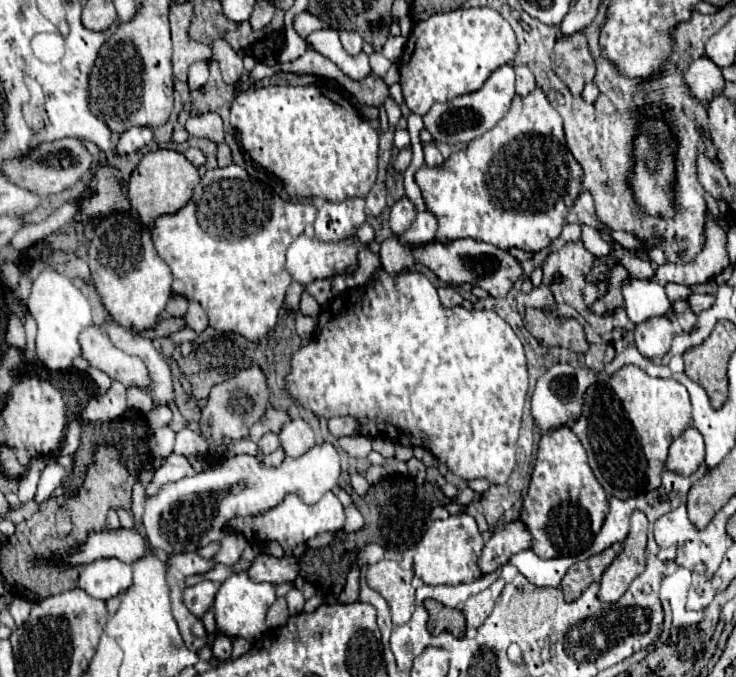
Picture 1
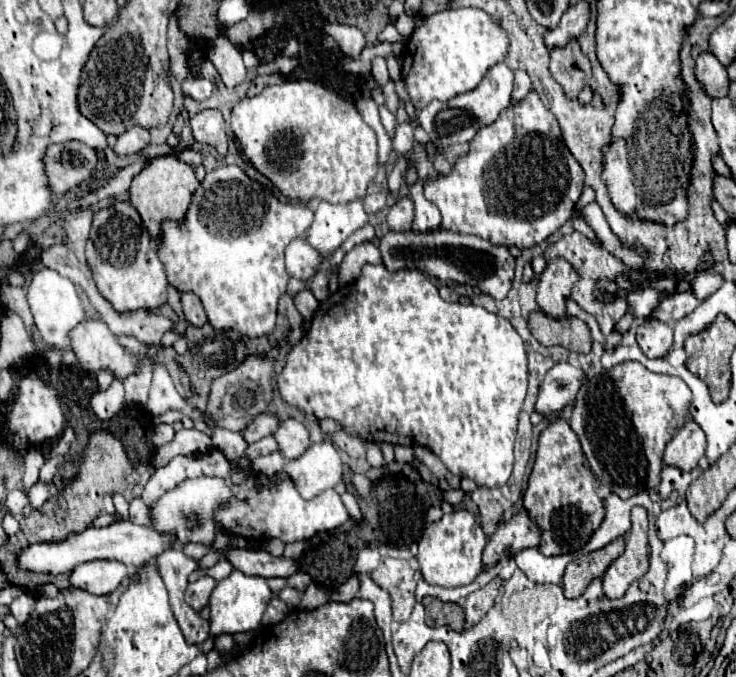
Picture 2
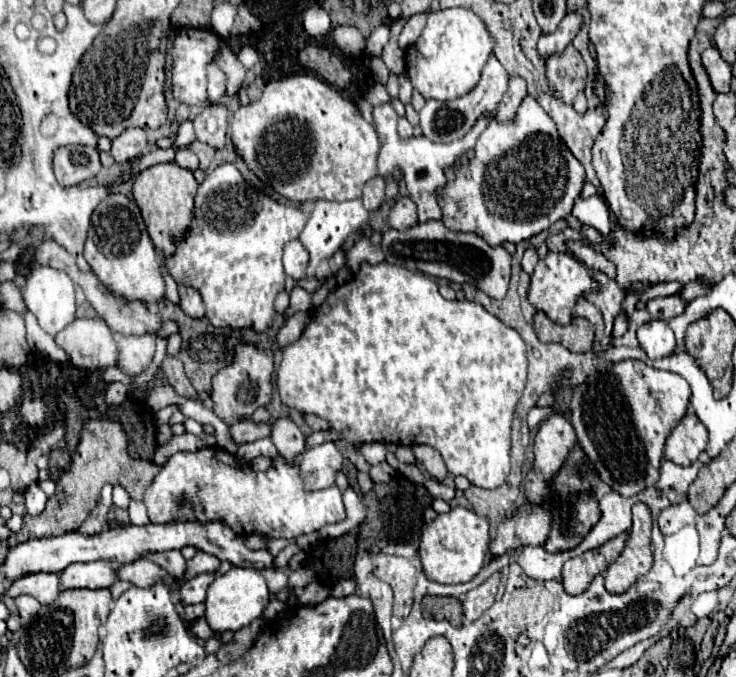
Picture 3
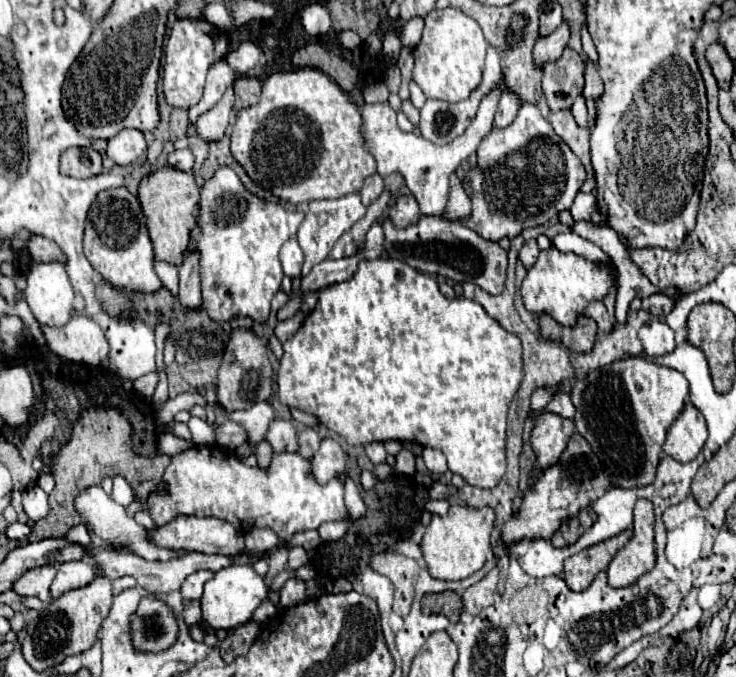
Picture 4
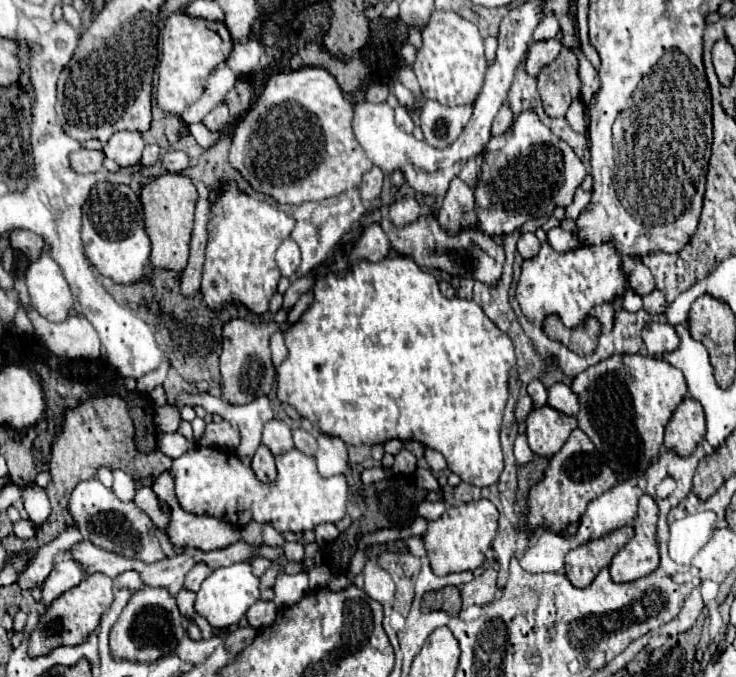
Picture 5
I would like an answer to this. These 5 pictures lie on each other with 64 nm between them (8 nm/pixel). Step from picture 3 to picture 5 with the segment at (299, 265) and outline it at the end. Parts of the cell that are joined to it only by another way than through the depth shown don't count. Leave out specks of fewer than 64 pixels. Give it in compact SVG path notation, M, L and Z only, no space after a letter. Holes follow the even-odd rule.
M288 238L280 244L280 248L276 252L276 264L278 264L282 276L286 276L286 278L290 278L296 272L298 264L300 264L300 248L294 240Z

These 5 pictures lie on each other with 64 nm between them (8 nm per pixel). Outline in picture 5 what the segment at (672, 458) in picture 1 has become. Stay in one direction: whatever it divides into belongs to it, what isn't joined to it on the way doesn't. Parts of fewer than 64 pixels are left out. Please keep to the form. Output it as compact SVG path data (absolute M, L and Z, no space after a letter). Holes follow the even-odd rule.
M686 396L676 406L672 418L666 424L664 446L668 450L678 452L680 456L690 456L704 438L704 432L706 432L706 420L700 402Z

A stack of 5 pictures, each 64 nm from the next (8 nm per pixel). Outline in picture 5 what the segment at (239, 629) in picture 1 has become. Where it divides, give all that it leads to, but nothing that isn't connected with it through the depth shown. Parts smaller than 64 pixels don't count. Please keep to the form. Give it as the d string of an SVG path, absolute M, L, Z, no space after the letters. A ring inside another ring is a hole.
M236 562L226 568L216 568L200 586L196 592L194 610L204 616L210 626L214 628L226 628L230 624L238 624L238 620L246 614L248 606L252 606L260 598L258 590L258 578L252 574L250 562Z

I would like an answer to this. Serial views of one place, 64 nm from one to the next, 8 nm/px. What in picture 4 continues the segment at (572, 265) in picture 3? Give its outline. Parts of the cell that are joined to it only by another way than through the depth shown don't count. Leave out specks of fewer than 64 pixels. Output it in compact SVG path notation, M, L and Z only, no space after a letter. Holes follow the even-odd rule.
M556 248L540 250L540 256L534 266L528 268L526 278L520 286L522 302L528 312L536 318L540 314L550 314L556 322L564 326L574 326L576 318L592 300L602 300L608 296L616 284L616 268L612 264L590 262L578 254L564 254Z

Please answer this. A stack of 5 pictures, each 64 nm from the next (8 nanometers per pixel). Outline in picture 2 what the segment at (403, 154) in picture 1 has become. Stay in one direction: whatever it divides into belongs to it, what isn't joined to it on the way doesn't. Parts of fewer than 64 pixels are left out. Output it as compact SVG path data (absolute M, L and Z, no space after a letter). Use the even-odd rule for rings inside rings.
M404 156L402 158L398 158L396 160L396 164L394 164L394 168L390 170L390 174L388 174L388 188L390 188L390 194L398 194L398 188L400 188L400 184L404 182L404 170L406 170L406 160L404 160Z

